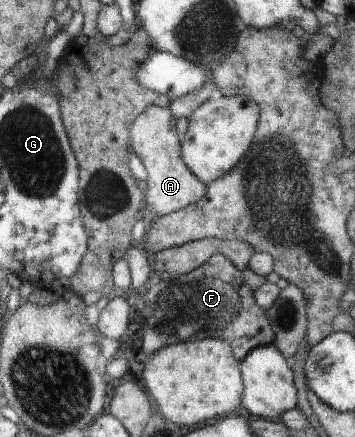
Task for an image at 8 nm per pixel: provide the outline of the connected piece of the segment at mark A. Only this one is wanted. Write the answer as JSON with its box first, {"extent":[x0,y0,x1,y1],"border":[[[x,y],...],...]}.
{"extent":[130,107,207,218],"border":[[[149,107],[130,129],[131,152],[137,154],[147,171],[148,205],[158,215],[157,218],[192,206],[207,195],[207,186],[184,163],[176,122],[170,107]]]}

